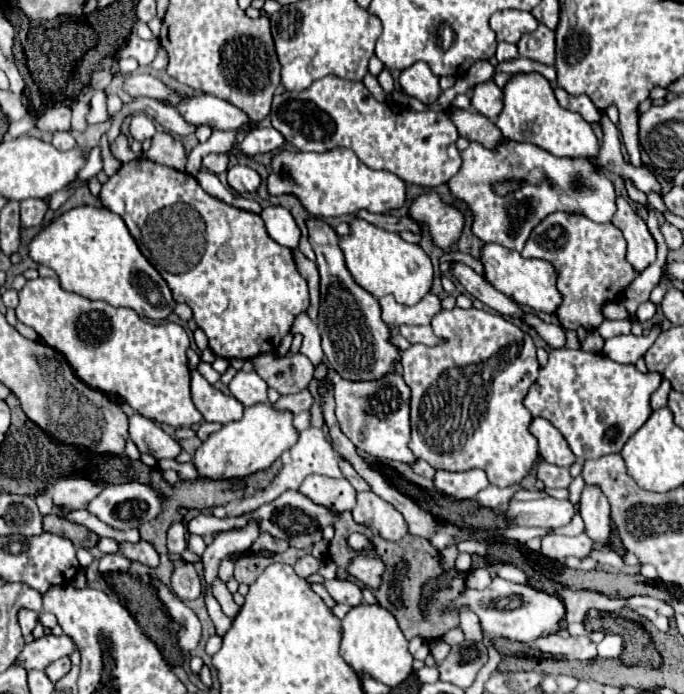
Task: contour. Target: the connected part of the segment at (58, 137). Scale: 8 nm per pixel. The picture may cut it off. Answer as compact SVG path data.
M55 132L53 134L53 146L59 150L67 150L75 146L75 138L69 132Z

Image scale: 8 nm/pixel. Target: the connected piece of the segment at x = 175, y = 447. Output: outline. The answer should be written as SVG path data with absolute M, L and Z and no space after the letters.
M141 414L129 416L129 438L137 444L139 452L151 454L157 460L175 458L181 452L181 446L175 438Z

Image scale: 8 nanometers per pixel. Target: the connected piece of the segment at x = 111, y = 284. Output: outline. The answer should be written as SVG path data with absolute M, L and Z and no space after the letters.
M77 206L53 218L47 228L33 236L29 258L53 268L63 290L81 294L89 300L105 300L111 306L125 306L151 320L165 320L175 308L167 282L139 252L123 218L107 208Z

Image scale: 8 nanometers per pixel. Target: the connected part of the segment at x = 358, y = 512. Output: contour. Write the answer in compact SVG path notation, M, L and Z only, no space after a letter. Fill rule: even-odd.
M359 492L351 514L357 524L371 528L385 540L397 542L409 534L403 514L373 492Z

